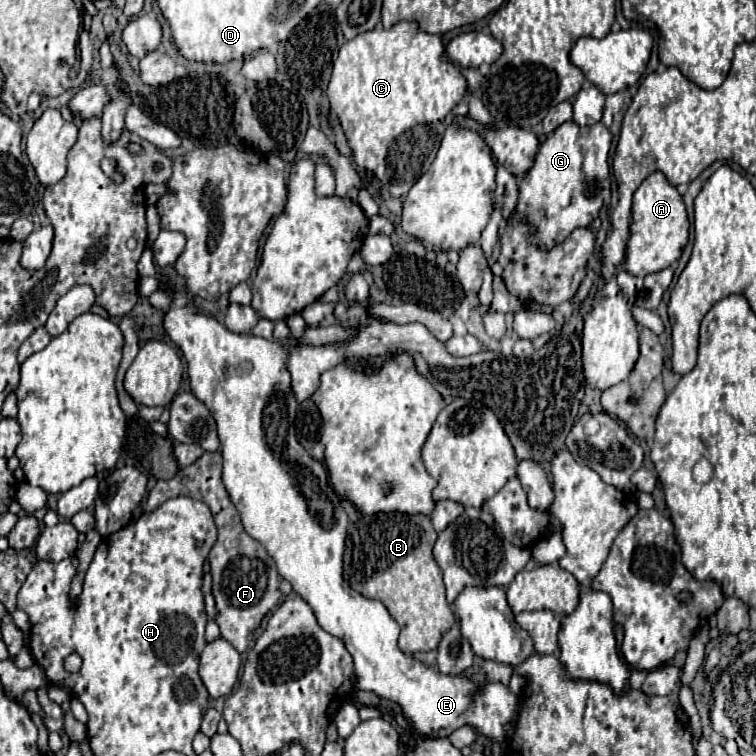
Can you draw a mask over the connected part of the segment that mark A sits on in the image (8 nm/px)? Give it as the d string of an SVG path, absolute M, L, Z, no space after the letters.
M660 171L652 173L634 191L630 237L626 241L626 257L622 269L636 277L646 277L650 273L670 267L674 261L680 259L682 249L688 243L688 227L690 223L680 193L666 181Z

